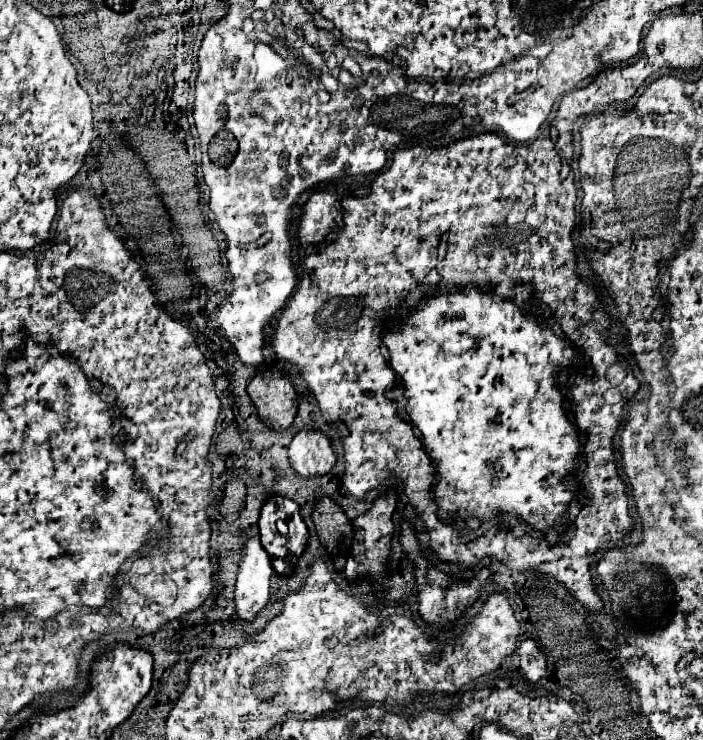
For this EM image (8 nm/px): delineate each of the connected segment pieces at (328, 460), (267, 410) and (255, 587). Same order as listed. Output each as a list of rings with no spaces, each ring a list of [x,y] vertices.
[[[300,430],[290,442],[290,464],[302,476],[326,474],[336,464],[336,454],[330,438],[322,430]]]
[[[256,374],[248,382],[248,394],[258,408],[262,420],[266,420],[274,428],[288,428],[294,420],[298,408],[298,394],[288,376],[280,376],[278,380],[272,376]]]
[[[248,538],[240,550],[238,578],[234,586],[236,612],[244,620],[254,620],[258,610],[270,600],[270,576],[274,574],[270,556],[258,538]]]

